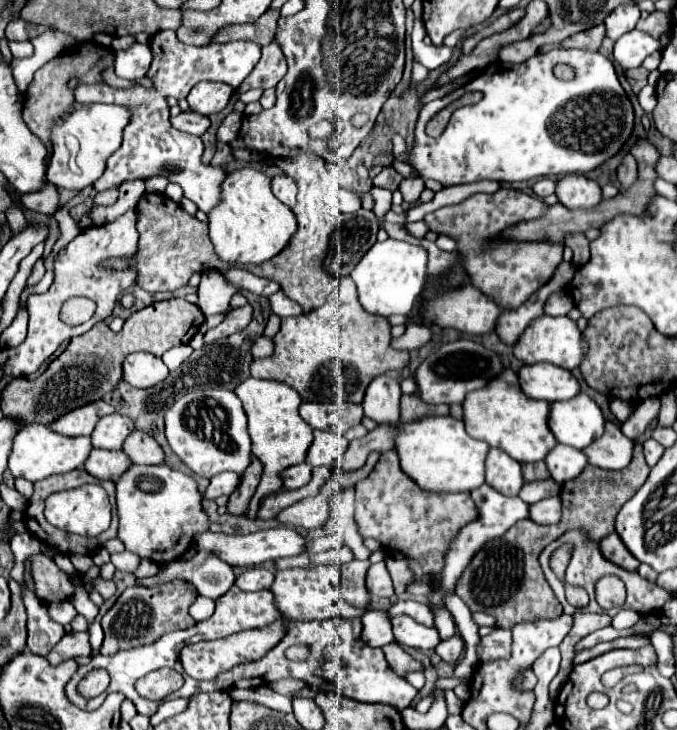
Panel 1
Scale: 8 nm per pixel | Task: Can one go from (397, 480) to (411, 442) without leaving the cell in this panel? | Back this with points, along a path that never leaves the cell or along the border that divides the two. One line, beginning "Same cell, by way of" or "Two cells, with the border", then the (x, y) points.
Two cells, with the border (394, 449), (397, 451), (403, 472), (409, 478), (412, 478), (423, 490), (443, 494), (471, 493)

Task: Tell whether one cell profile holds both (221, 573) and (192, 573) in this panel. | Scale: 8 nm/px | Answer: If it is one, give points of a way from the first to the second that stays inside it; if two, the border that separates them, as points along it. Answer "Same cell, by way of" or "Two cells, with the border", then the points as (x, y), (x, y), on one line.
Same cell, by way of (207, 569)

